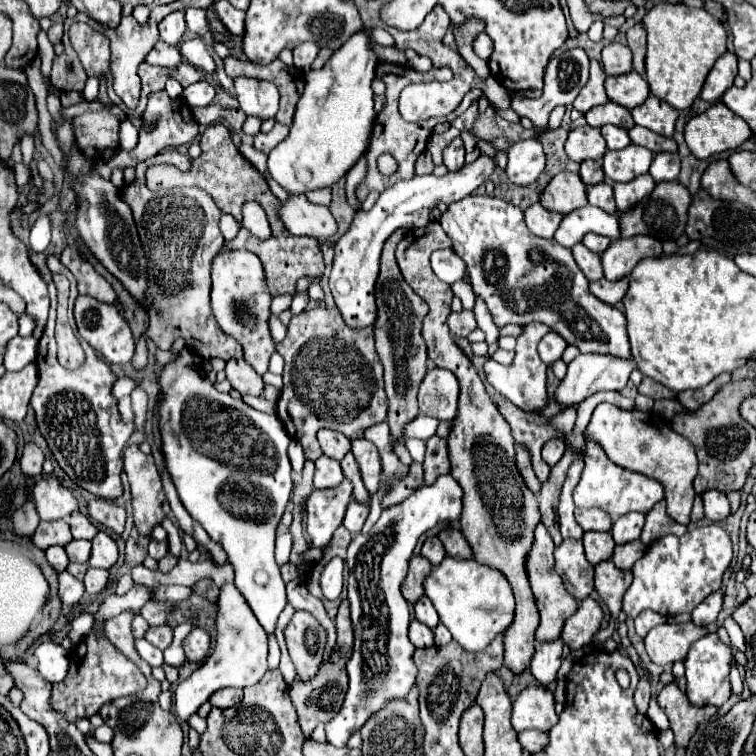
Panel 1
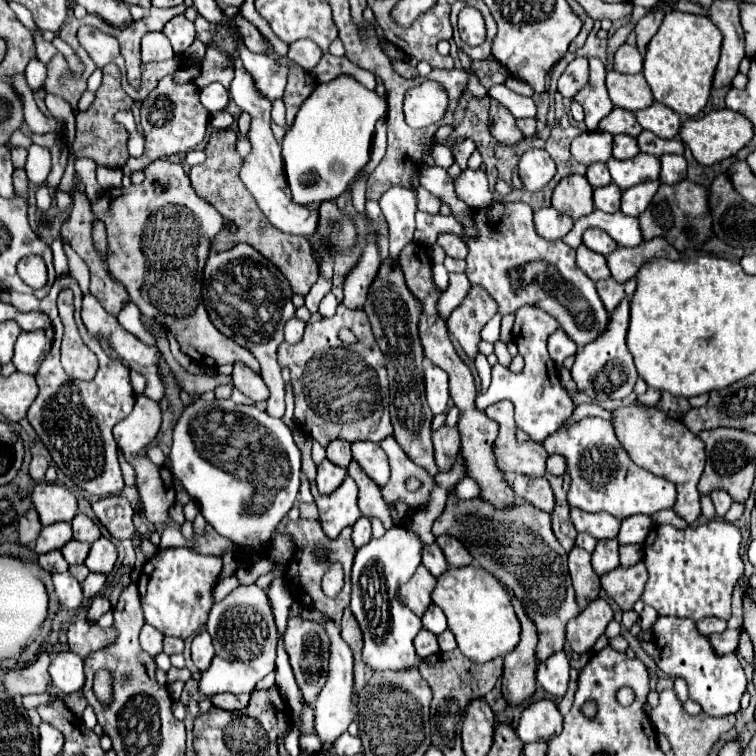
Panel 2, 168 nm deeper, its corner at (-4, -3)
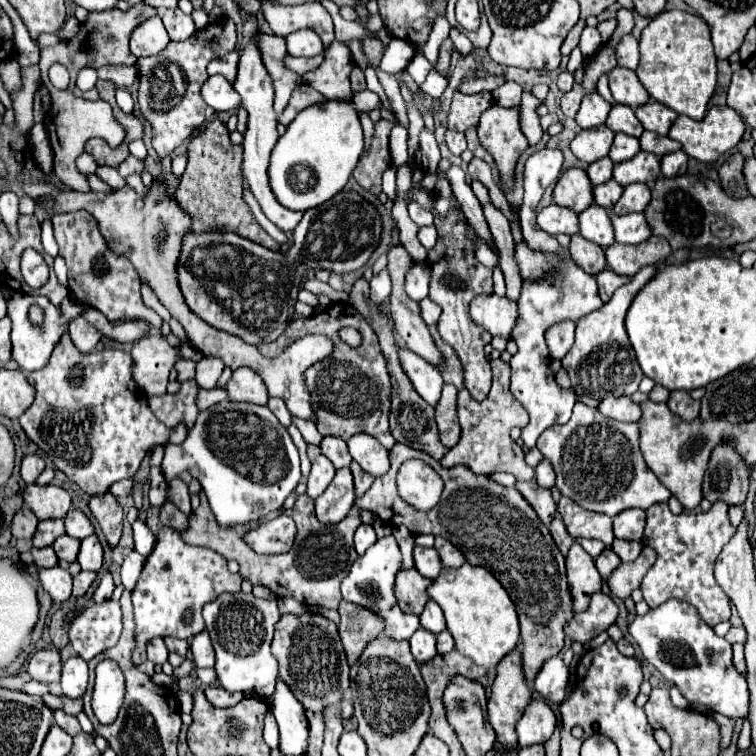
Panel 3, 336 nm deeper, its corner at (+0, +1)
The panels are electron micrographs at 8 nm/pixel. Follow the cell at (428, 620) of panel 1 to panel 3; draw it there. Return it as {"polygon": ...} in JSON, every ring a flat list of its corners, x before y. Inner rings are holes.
{"polygon":[[428,600,424,612,420,614,420,624,422,624,428,632,432,632,432,634,440,634,440,632,446,628,442,610,440,610,440,606,438,606,434,600]]}

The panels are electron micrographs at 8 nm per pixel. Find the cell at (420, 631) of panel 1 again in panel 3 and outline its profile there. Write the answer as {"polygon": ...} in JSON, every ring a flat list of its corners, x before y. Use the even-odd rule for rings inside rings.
{"polygon":[[420,628,410,638,410,648,412,648,412,656,416,658,416,662,428,662,436,656,436,636]]}

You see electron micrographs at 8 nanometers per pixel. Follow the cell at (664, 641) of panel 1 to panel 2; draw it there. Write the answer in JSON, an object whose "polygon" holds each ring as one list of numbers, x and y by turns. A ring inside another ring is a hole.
{"polygon":[[726,630,722,634,718,634,718,650,720,654,728,654,734,652,738,648,738,640,740,640,740,630]]}

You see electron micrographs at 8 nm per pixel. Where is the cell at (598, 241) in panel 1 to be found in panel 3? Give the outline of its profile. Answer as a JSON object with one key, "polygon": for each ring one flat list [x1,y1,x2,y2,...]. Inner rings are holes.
{"polygon":[[592,204,578,218,580,218,580,236,584,236,586,240,602,248,614,242,614,232,612,232,612,224,608,218,608,210]]}

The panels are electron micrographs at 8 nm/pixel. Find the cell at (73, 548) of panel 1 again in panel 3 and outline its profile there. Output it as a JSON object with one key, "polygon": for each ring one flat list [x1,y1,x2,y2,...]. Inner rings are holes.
{"polygon":[[64,534,64,536,60,536,60,538,58,538,58,540,52,544,52,548,56,550,56,556,58,556,58,560,74,562,74,560,76,560,76,556,78,556,80,540,76,540,76,538,70,538,68,534]]}

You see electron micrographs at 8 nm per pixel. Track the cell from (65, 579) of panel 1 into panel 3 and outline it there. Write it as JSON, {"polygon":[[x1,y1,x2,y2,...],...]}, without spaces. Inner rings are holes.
{"polygon":[[60,566,40,570,40,582,54,602,66,602,72,596,72,576]]}

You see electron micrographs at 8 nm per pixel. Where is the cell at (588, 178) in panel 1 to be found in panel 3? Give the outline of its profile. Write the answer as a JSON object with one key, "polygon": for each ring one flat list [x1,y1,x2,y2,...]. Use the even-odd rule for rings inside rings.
{"polygon":[[602,158,602,160,598,160,598,162,592,162,590,166,588,166,588,176,590,176,590,180,592,180,592,184,604,184,604,182,608,182,608,178,612,178,612,160,610,158]]}

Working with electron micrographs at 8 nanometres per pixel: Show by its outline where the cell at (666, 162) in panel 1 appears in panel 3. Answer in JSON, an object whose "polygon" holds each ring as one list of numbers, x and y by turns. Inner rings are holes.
{"polygon":[[678,150,678,152,672,152,668,156,662,156,660,158,660,164,662,164,662,174,666,178,672,178,672,176,680,176,686,172,686,162,688,162,688,156]]}

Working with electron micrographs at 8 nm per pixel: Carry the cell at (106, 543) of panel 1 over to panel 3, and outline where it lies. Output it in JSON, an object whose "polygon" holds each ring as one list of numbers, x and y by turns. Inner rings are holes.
{"polygon":[[96,534,82,540,80,552,78,552,78,562,80,562,82,570,98,572,102,568,102,564,104,564,104,548,100,546,100,540,98,540]]}

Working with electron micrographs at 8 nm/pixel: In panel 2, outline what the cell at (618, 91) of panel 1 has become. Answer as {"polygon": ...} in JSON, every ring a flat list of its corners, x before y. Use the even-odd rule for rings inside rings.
{"polygon":[[608,72,606,86,608,86,608,94,610,94,610,100,614,102,614,106,636,112,636,110,648,108,654,102,652,90,648,88,642,74]]}

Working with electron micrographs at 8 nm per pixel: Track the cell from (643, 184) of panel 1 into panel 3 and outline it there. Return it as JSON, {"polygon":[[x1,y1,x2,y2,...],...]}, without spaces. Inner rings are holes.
{"polygon":[[630,184,624,188,622,198,618,204,614,204,616,214,630,214,630,212,642,212,648,206,650,200,650,188,646,184]]}

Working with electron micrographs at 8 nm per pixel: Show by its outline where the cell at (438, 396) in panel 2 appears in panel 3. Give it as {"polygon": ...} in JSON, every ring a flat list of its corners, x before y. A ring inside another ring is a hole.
{"polygon":[[400,348,400,362,404,366,404,372,408,374,408,378,412,380,416,392,430,404,434,406,440,400,440,392,442,392,442,374,436,366,428,364,426,360,422,360,420,356,416,356,410,350]]}

